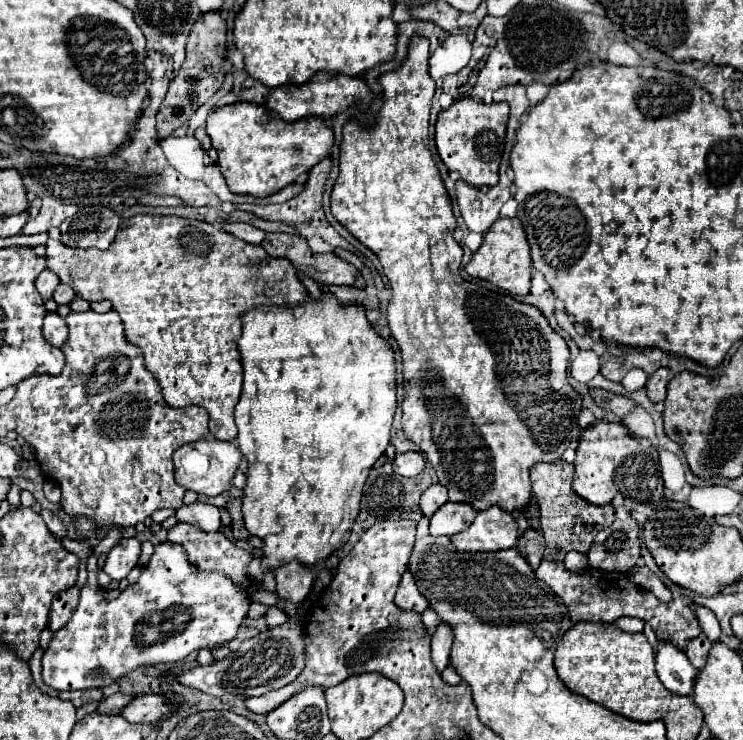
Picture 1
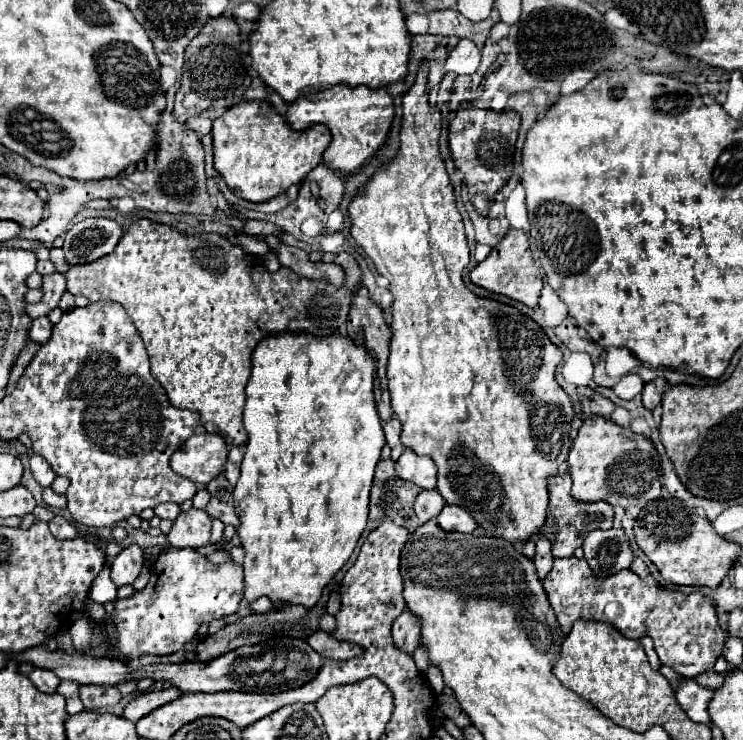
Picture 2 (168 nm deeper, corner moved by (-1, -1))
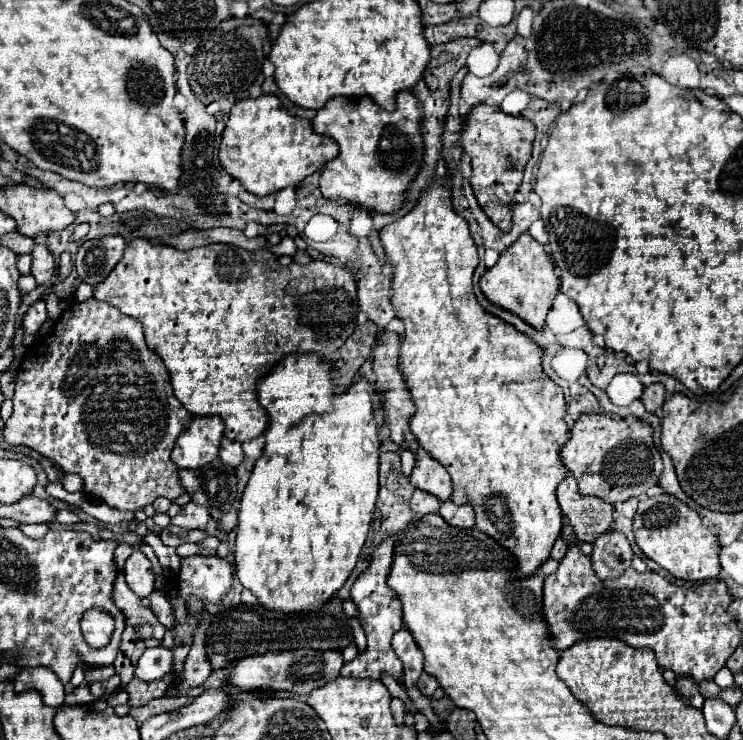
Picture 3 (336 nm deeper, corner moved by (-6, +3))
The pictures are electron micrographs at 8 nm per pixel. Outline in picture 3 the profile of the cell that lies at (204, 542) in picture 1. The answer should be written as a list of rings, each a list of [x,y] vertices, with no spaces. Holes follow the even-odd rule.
[[[188,503],[182,507],[182,511],[172,517],[172,525],[178,525],[178,527],[184,527],[184,529],[202,529],[206,523],[210,521],[210,513],[208,509],[196,505],[196,503]]]

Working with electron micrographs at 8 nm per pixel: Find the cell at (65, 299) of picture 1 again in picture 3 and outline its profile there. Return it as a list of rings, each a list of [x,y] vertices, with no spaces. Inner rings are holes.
[[[40,235],[34,239],[36,245],[32,249],[32,275],[38,283],[46,283],[50,281],[50,277],[54,275],[54,257],[46,247],[46,237]]]

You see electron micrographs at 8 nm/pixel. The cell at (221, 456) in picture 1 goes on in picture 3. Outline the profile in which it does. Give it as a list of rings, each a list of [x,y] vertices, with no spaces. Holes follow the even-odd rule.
[[[192,417],[192,425],[176,439],[172,461],[180,469],[198,469],[218,457],[218,445],[224,435],[220,417]]]

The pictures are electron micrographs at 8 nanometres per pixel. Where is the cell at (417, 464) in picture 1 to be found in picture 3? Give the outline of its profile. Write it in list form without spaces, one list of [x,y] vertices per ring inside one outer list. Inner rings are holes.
[[[420,451],[416,467],[410,475],[410,483],[416,489],[432,493],[440,501],[448,501],[452,495],[452,481],[448,477],[448,471],[424,451]]]

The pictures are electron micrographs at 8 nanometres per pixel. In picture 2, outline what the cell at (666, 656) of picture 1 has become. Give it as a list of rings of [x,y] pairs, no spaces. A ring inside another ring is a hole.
[[[679,677],[677,689],[675,689],[675,699],[681,705],[681,709],[689,715],[691,721],[709,723],[707,703],[711,697],[713,697],[711,689],[703,689],[699,683],[695,683],[695,679]]]

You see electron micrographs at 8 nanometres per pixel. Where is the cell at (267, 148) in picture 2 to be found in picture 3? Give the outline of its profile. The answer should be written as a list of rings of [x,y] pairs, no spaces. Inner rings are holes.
[[[273,94],[238,101],[230,111],[220,143],[222,169],[238,179],[248,193],[258,197],[300,185],[308,175],[336,159],[336,153],[336,141],[328,141],[328,137],[318,135],[308,119],[290,115]]]

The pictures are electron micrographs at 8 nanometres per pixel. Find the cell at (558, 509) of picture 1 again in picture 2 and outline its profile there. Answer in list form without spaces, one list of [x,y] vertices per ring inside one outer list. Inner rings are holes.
[[[557,473],[547,479],[549,489],[549,511],[557,521],[557,535],[553,543],[553,557],[573,557],[573,551],[583,545],[587,533],[595,529],[611,529],[613,527],[613,507],[605,501],[583,503],[571,497],[571,475]]]

